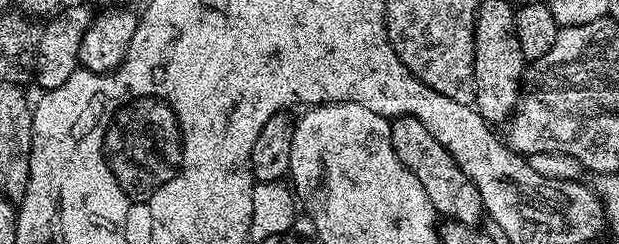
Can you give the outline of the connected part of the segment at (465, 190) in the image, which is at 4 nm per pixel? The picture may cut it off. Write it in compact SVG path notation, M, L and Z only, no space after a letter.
M397 117L391 121L391 142L393 151L397 151L397 159L421 179L421 187L425 187L425 195L429 195L429 203L433 203L436 214L449 221L460 221L466 225L478 226L479 220L484 220L483 200L481 191L477 191L475 184L457 167L453 155L429 135L429 130L421 119L412 117Z

